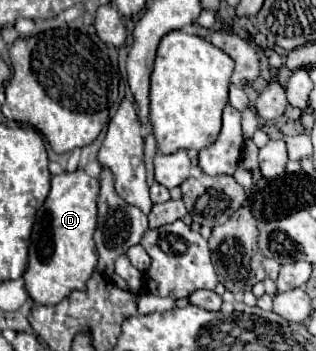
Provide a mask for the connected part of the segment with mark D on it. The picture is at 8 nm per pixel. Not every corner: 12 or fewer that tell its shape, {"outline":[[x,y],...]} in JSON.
{"outline":[[52,177],[36,213],[26,291],[56,305],[86,289],[100,181]]}

